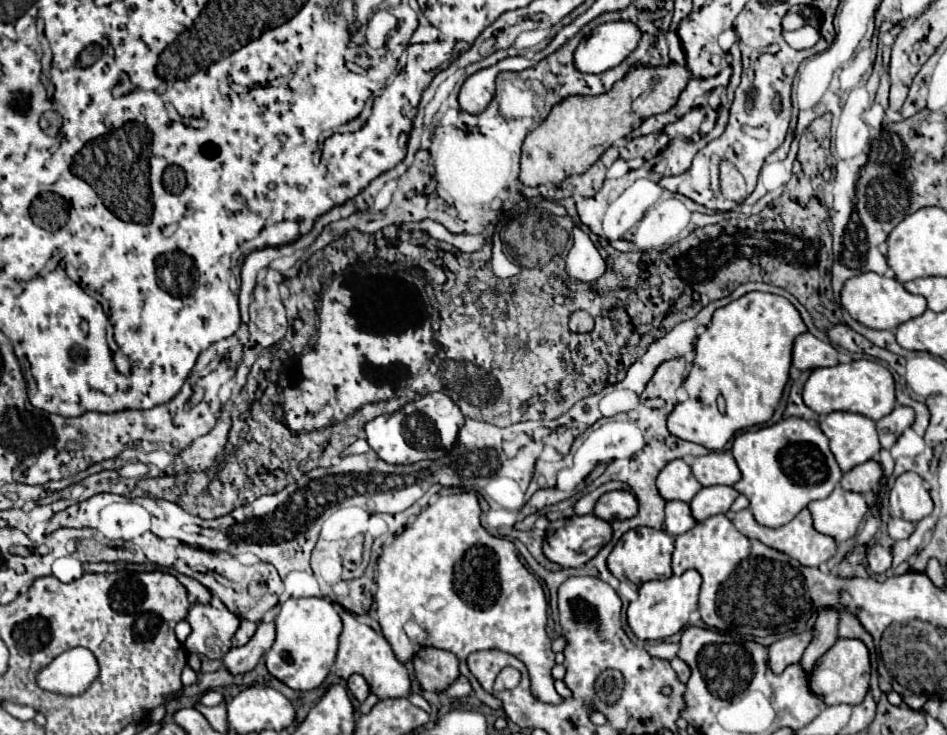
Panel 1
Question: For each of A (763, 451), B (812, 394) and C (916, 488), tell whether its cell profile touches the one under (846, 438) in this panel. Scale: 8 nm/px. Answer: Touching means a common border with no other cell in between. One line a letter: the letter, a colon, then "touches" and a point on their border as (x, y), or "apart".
A: touches (830, 448)
B: touches (850, 412)
C: apart

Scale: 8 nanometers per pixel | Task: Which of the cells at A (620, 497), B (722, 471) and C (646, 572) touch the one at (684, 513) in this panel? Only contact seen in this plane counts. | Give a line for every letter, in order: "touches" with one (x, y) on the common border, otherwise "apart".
A: apart
B: apart
C: touches (668, 533)

